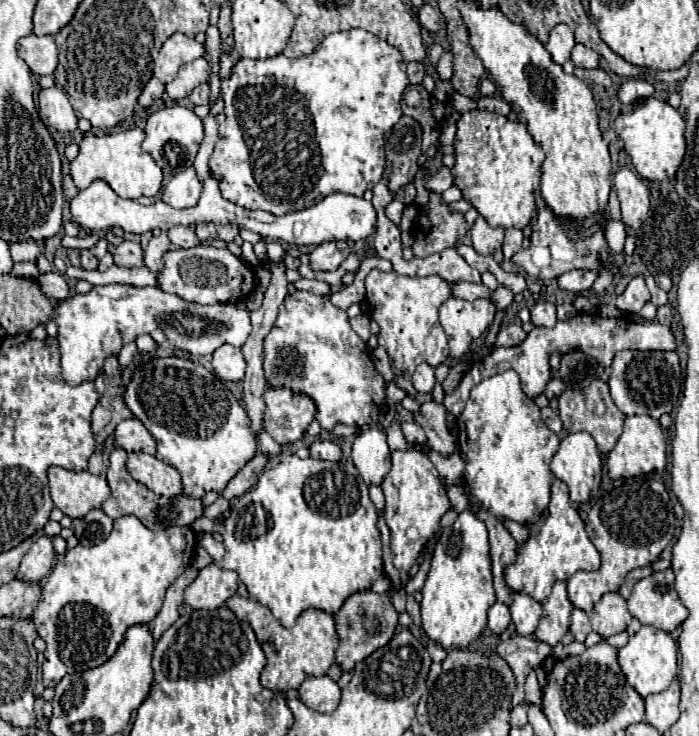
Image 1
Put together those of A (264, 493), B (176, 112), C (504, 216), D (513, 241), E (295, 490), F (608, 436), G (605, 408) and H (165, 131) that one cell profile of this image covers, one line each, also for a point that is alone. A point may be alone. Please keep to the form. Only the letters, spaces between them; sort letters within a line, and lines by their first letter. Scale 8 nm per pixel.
A E
B H
C
D
F G

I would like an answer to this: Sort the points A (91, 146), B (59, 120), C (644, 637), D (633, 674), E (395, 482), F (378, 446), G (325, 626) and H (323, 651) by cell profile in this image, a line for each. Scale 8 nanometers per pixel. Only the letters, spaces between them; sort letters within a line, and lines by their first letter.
A
B
C D
E
F
G H

